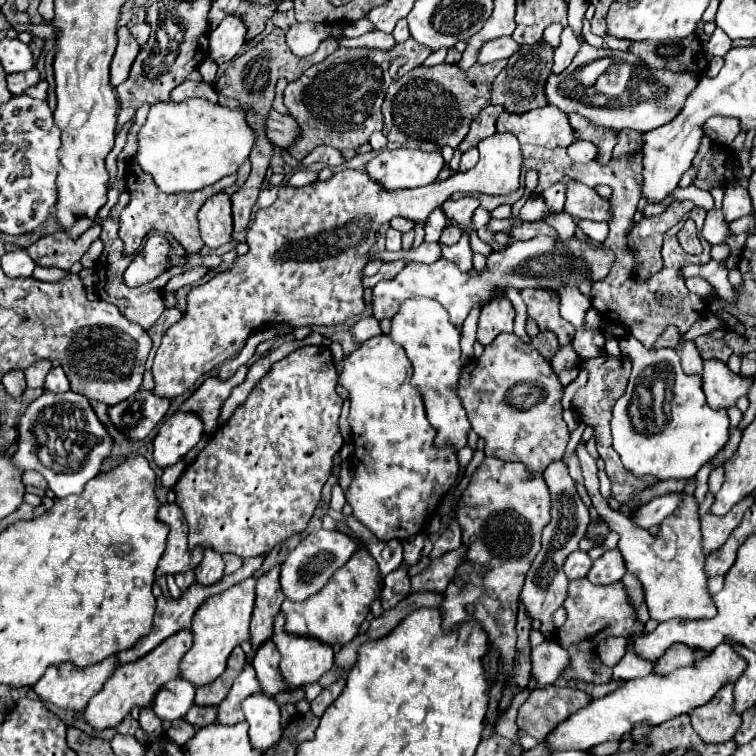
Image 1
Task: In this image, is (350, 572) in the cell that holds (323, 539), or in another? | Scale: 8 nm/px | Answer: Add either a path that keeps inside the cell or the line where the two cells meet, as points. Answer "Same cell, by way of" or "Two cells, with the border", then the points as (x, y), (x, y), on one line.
Two cells, with the border (304, 602), (308, 601), (308, 598), (311, 598), (314, 594), (319, 594), (324, 589), (324, 586), (328, 585), (332, 576), (350, 560), (359, 546)

